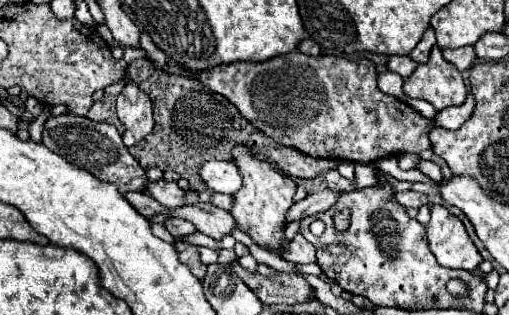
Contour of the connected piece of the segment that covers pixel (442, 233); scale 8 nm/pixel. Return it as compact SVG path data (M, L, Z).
M432 205L432 219L426 227L428 247L442 267L474 271L482 255L468 237L462 221L442 205Z

